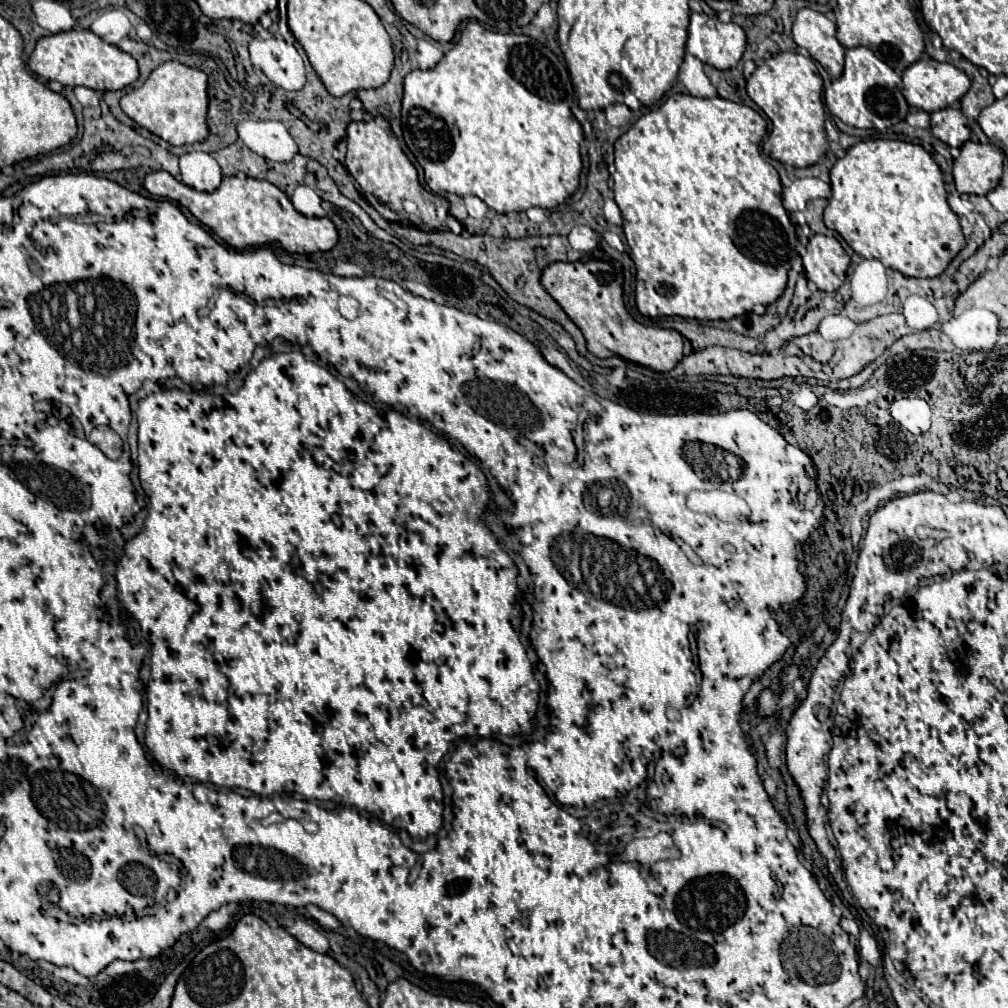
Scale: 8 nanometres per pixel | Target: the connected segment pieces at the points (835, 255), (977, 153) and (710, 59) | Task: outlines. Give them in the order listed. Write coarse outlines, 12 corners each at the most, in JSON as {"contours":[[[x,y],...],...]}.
{"contours":[[[809,236],[805,274],[835,292],[849,266],[837,238]],[[965,142],[953,164],[961,194],[985,196],[1001,180],[1005,154]],[[693,12],[687,52],[717,70],[735,68],[745,32]]]}

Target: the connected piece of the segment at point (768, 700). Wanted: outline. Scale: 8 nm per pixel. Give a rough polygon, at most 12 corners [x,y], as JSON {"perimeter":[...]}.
{"perimeter":[[771,690],[759,696],[759,714],[773,714],[779,696]]}

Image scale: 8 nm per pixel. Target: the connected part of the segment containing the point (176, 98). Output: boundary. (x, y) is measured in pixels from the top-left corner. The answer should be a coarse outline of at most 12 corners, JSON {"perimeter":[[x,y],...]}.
{"perimeter":[[155,68],[121,110],[173,146],[207,138],[207,76]]}

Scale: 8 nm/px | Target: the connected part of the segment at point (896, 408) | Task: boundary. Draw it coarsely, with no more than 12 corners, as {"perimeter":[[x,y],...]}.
{"perimeter":[[901,398],[891,416],[911,434],[931,426],[931,408],[923,398]]}

